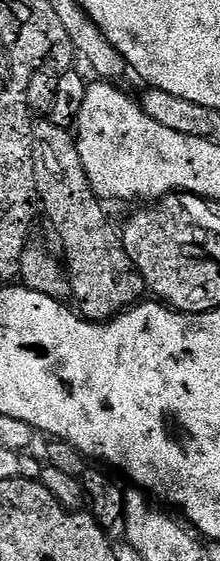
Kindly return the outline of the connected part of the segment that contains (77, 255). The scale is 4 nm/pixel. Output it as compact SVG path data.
M52 122L36 123L33 135L35 138L35 177L41 208L44 213L47 211L52 222L59 227L59 236L63 239L64 250L67 251L65 266L69 271L70 295L72 297L75 295L74 307L84 320L92 322L110 320L111 317L119 315L120 312L126 312L128 308L140 303L146 297L143 295L148 295L147 282L137 270L133 258L129 258L123 245L120 229L111 225L111 220L107 217L106 210L103 209L106 207L93 190L89 182L89 174L85 174L85 166L81 166L81 154L76 137L68 129L59 128Z

